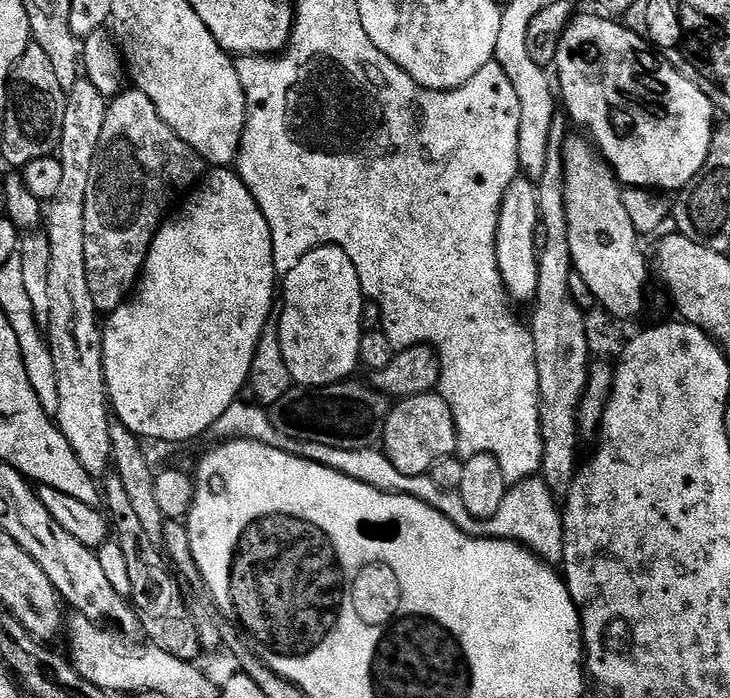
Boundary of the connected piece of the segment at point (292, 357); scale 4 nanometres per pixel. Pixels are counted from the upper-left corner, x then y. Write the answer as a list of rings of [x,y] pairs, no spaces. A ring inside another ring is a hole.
[[[326,244],[323,246],[313,247],[311,252],[304,255],[301,260],[296,261],[294,270],[283,273],[282,276],[282,300],[284,296],[284,305],[279,305],[278,316],[280,312],[280,349],[278,355],[284,365],[285,372],[289,372],[293,381],[297,385],[306,388],[321,388],[327,384],[338,384],[349,379],[348,376],[360,364],[360,337],[362,335],[362,327],[360,328],[360,315],[364,312],[364,304],[366,305],[366,297],[362,286],[358,282],[358,270],[354,270],[354,262],[350,262],[350,258],[346,258],[346,254],[341,248],[334,244]]]

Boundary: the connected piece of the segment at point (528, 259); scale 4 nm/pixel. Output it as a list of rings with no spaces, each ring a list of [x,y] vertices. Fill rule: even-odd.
[[[517,178],[509,185],[500,203],[500,217],[496,226],[496,261],[502,274],[504,288],[513,301],[535,301],[538,290],[540,207],[536,189],[533,181]]]

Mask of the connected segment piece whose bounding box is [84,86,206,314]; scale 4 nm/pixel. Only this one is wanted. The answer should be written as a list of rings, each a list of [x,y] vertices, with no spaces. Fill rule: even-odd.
[[[129,87],[121,91],[119,96],[108,100],[102,134],[90,162],[84,198],[84,274],[97,313],[111,314],[127,301],[141,275],[144,259],[148,257],[156,231],[173,207],[172,199],[187,193],[205,172],[206,165],[197,152],[182,142],[182,138],[178,138],[178,134],[174,134],[166,122],[162,122],[150,98],[146,98],[139,88]]]

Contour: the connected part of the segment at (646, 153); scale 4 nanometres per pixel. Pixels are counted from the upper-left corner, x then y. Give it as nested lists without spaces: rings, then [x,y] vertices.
[[[600,14],[595,15],[573,15],[572,20],[568,23],[568,29],[564,31],[562,38],[558,42],[558,54],[554,65],[554,71],[556,71],[556,76],[554,72],[554,80],[558,85],[558,96],[562,101],[562,108],[568,111],[569,117],[567,116],[567,119],[569,121],[572,119],[578,127],[585,128],[589,132],[587,135],[590,137],[591,143],[598,149],[604,163],[615,172],[616,179],[620,181],[621,185],[649,190],[663,190],[665,193],[673,191],[672,193],[675,193],[679,189],[685,188],[696,177],[698,170],[702,170],[702,166],[710,154],[710,142],[714,131],[714,123],[712,124],[714,105],[712,99],[706,94],[702,94],[700,84],[690,82],[674,65],[663,58],[658,58],[657,53],[653,51],[648,41],[642,39],[637,32],[632,31],[631,28],[623,23],[613,22]]]

